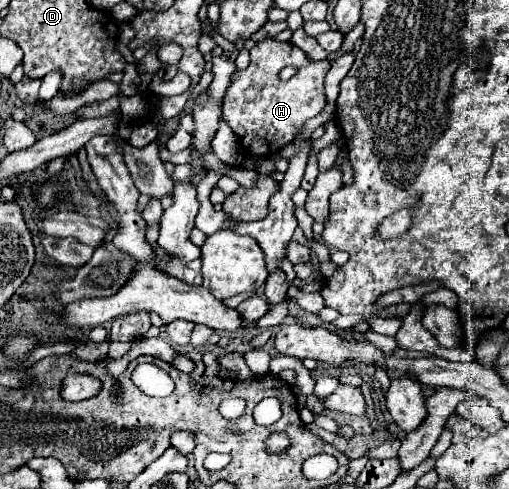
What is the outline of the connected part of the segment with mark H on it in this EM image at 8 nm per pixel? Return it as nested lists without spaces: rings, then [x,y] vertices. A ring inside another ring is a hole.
[[[265,39],[261,43],[257,43],[251,49],[251,63],[247,69],[237,69],[231,77],[229,89],[225,93],[223,99],[223,115],[225,121],[229,123],[229,127],[235,131],[235,135],[241,139],[243,147],[253,153],[253,155],[271,155],[277,153],[283,145],[291,143],[293,137],[299,133],[299,129],[303,127],[303,123],[315,115],[319,115],[325,107],[325,89],[323,89],[323,79],[327,75],[327,71],[331,69],[331,63],[327,59],[323,61],[313,61],[309,59],[299,47],[295,47],[293,43],[279,43],[275,39]],[[283,67],[297,67],[297,73],[289,79],[289,81],[281,81],[279,73]]]

